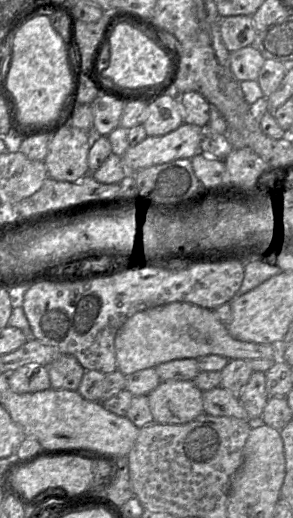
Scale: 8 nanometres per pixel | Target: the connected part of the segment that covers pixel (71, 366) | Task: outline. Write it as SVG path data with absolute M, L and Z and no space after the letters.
M62 354L45 366L49 373L50 386L57 390L77 390L85 373L78 360L69 354Z

